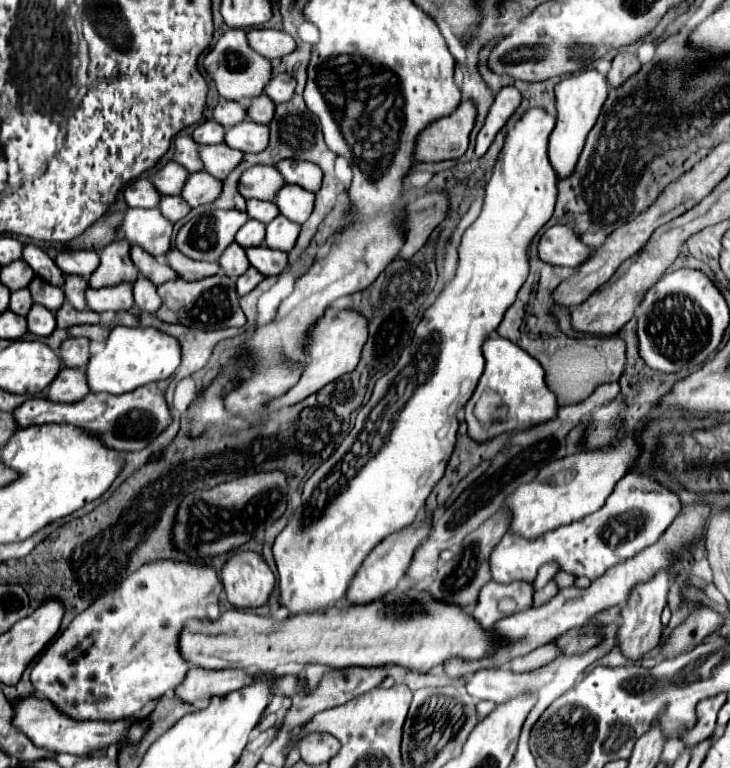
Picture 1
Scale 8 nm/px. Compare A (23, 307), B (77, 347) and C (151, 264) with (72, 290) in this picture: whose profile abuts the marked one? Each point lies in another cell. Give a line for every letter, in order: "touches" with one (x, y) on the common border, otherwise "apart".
A: apart
B: apart
C: apart

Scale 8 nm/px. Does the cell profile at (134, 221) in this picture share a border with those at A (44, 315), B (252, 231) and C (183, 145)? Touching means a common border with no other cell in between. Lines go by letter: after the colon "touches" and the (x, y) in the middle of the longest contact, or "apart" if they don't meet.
A: apart
B: apart
C: apart

